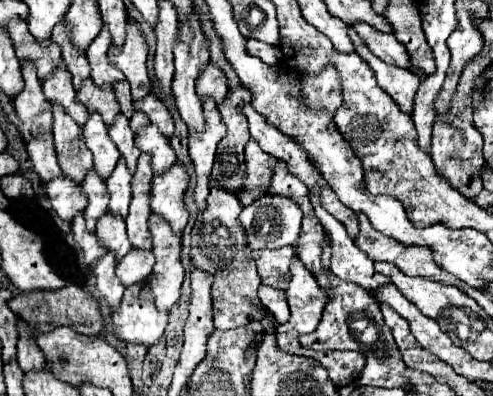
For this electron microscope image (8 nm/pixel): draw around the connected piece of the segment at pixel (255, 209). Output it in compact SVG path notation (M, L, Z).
M265 194L259 200L255 200L251 206L243 208L239 220L249 236L251 250L263 250L263 248L277 250L283 246L295 246L297 236L301 232L301 208L289 196Z

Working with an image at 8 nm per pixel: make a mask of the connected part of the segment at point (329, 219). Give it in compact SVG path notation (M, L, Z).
M311 196L311 202L313 202L319 222L331 236L331 250L333 250L331 272L339 280L353 282L353 284L361 286L363 290L367 290L369 294L373 294L381 286L387 286L389 278L375 270L373 260L355 246L355 242L349 238L345 226L335 216L325 212L325 208L321 208L321 202L317 200L317 196Z

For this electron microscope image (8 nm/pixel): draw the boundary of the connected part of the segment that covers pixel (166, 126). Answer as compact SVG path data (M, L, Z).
M149 92L147 96L143 96L141 100L135 102L135 108L141 110L141 112L145 112L145 114L149 116L149 120L151 120L167 138L171 138L171 134L173 134L173 116L169 114L167 106L159 100L157 94Z

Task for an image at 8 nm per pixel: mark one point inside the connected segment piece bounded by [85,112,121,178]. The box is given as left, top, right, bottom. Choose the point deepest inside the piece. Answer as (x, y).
(105, 154)

